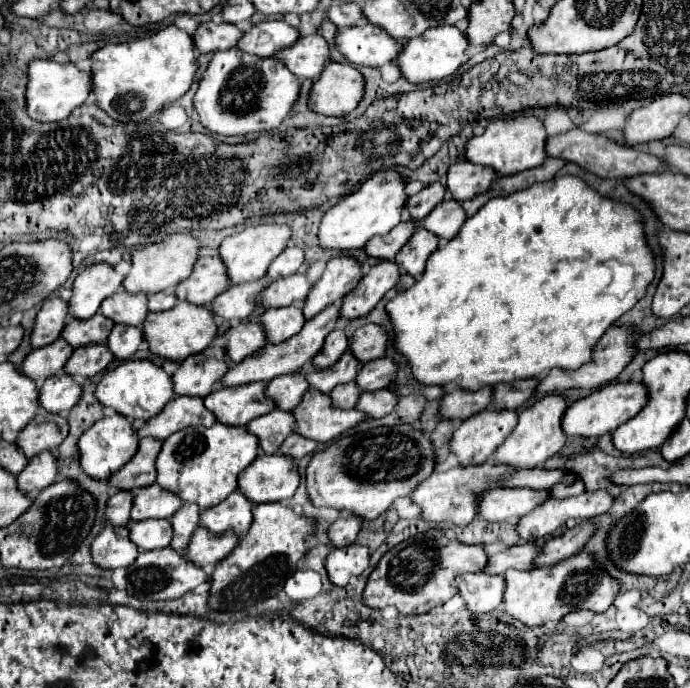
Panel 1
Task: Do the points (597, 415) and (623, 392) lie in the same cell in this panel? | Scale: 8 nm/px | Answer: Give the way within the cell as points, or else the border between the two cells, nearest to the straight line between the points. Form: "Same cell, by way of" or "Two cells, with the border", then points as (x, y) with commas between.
Same cell, by way of (604, 396)

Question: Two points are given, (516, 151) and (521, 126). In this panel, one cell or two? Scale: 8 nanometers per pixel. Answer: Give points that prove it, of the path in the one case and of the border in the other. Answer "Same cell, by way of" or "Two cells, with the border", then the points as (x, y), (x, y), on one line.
Same cell, by way of (523, 139)

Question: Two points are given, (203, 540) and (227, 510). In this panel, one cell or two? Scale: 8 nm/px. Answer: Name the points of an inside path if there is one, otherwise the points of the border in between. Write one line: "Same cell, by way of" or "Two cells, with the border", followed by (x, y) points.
Two cells, with the border (201, 528), (207, 529), (210, 533), (215, 533), (216, 535), (223, 535), (232, 530), (234, 535), (237, 535), (239, 538)

